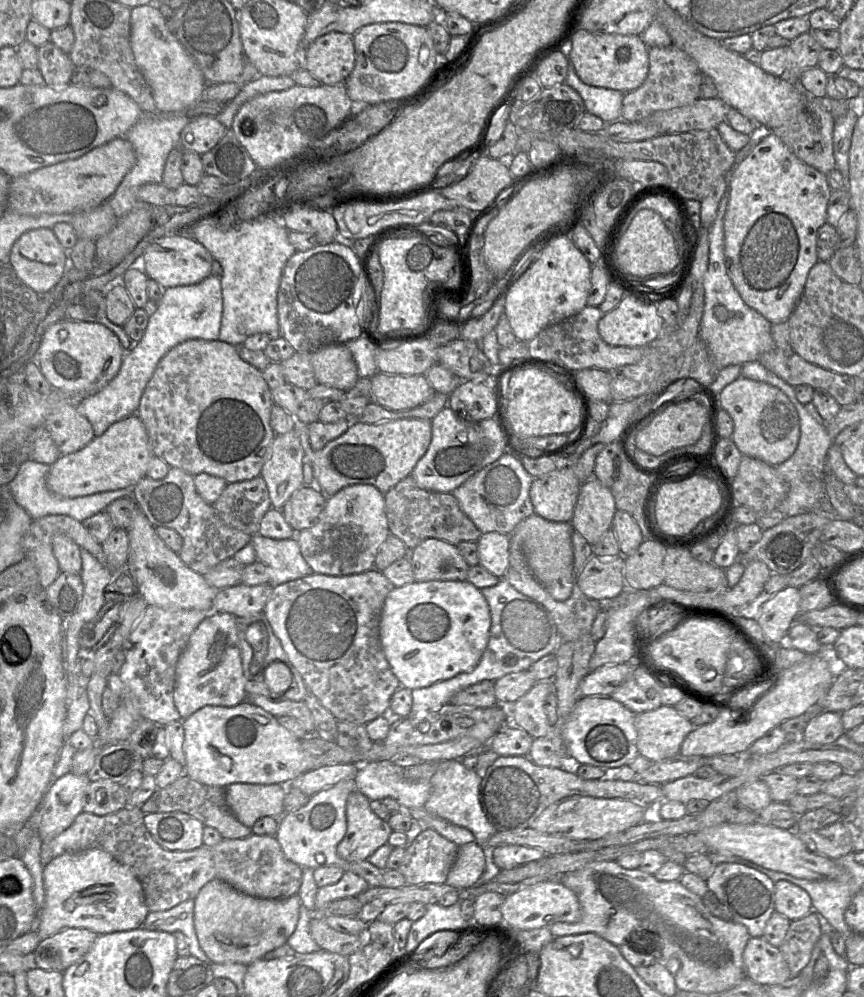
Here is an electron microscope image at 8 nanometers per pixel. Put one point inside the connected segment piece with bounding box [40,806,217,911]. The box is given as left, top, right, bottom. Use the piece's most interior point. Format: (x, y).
(167, 877)

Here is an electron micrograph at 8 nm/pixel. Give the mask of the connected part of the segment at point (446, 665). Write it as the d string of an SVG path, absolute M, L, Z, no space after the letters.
M467 580L415 581L395 587L386 597L380 641L400 687L413 690L471 672L487 647L490 627L489 605L481 590L472 583Z

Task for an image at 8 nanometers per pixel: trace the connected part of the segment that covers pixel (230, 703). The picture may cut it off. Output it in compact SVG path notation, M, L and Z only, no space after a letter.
M210 612L192 632L186 647L176 663L173 700L182 720L204 706L234 707L246 701L241 664L240 643L237 636L237 618L228 612Z

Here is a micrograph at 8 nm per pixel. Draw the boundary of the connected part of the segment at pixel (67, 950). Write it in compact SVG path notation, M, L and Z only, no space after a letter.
M66 928L42 939L31 954L31 963L43 970L63 972L89 951L97 937L85 928Z

